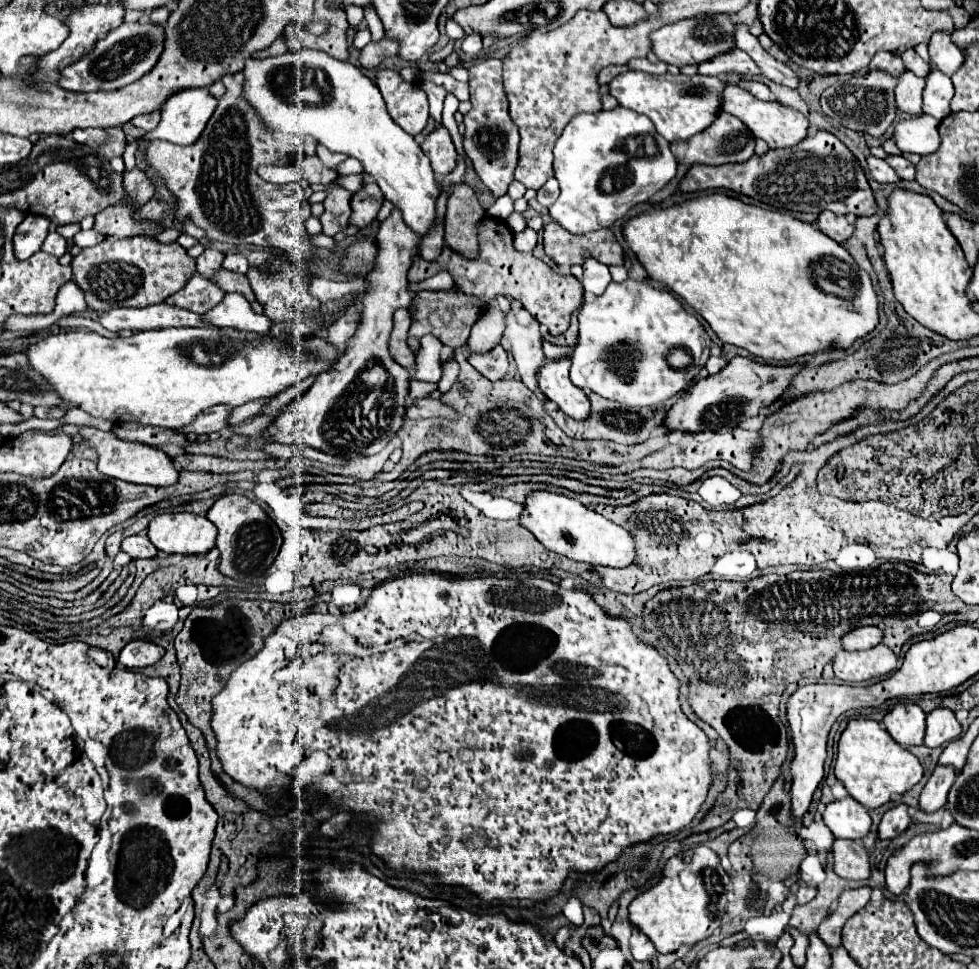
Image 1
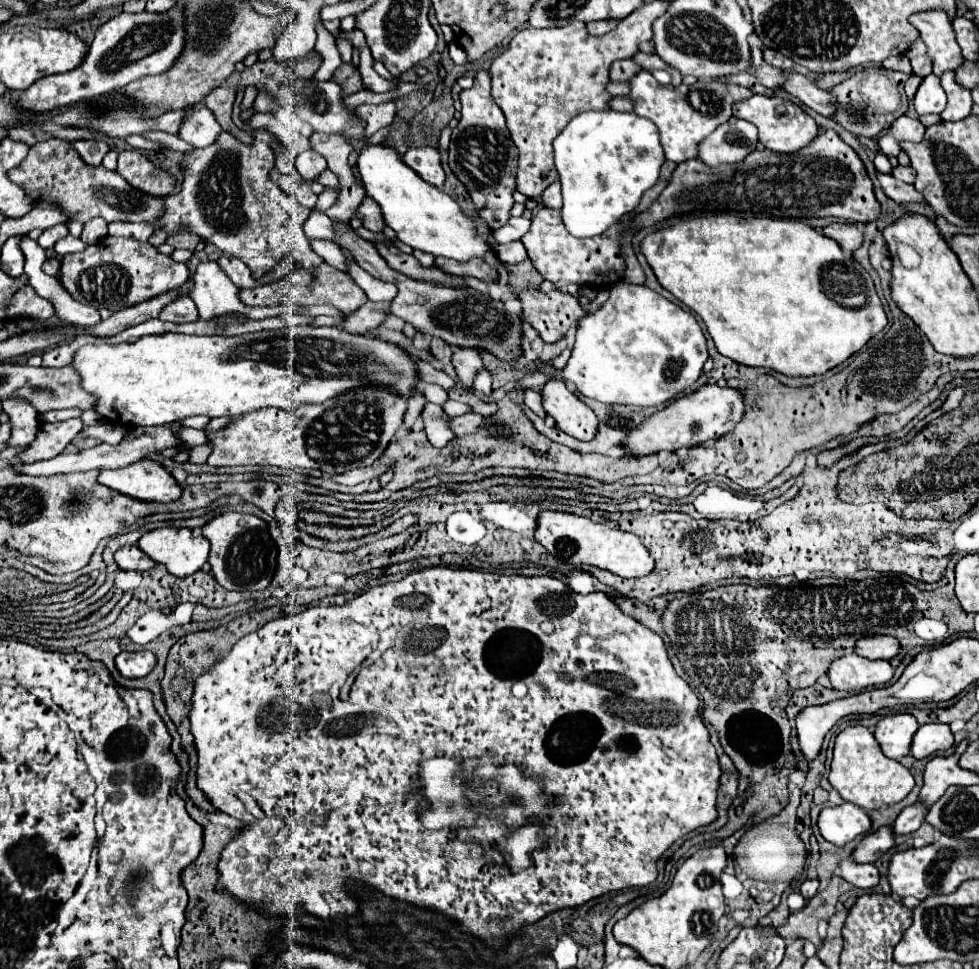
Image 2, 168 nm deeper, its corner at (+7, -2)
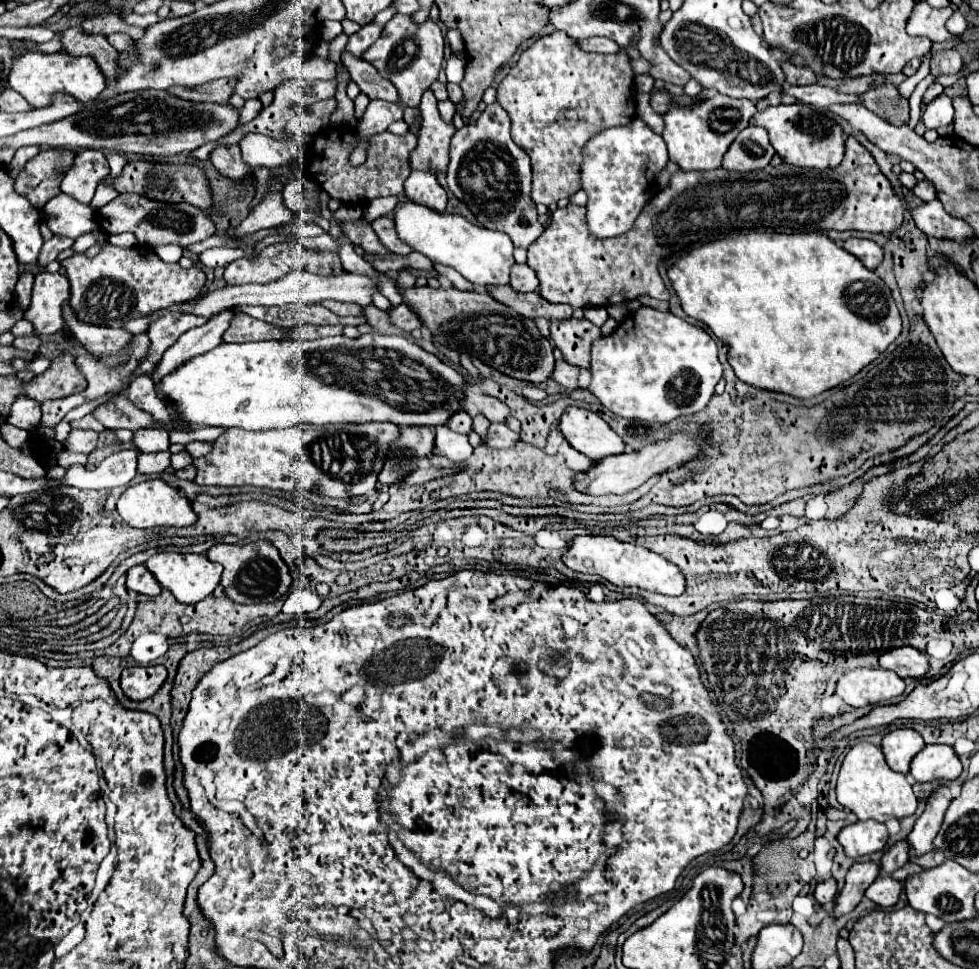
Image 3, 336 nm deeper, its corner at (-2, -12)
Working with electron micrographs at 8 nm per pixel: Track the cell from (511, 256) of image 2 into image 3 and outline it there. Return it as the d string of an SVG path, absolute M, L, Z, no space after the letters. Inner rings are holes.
M513 264L511 268L511 286L517 292L531 292L537 290L539 280L533 268L529 268L529 264Z

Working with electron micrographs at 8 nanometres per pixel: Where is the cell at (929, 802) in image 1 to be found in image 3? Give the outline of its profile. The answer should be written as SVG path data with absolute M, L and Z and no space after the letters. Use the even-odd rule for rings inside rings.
M899 840L895 842L887 852L885 856L881 858L881 868L887 870L887 872L893 872L897 868L901 868L907 860L909 860L909 842L907 840Z

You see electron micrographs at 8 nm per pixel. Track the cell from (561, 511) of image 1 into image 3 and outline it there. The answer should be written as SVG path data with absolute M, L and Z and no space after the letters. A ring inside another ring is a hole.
M575 536L569 542L561 560L567 568L571 568L575 572L597 574L597 576L609 580L611 584L615 584L619 588L635 586L635 588L643 588L649 592L669 594L669 596L677 596L685 590L685 578L677 570L677 566L673 566L671 562L667 562L659 554L653 554L647 548L633 546L627 542L619 542L613 536Z

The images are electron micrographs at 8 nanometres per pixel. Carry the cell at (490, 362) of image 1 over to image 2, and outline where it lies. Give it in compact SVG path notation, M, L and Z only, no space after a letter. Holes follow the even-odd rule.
M482 370L482 372L476 376L474 388L476 388L476 392L480 392L480 394L490 394L490 392L492 392L492 378L490 378L488 370Z

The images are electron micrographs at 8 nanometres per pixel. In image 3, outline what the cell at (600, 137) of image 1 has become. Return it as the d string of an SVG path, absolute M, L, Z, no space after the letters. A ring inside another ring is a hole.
M641 118L631 120L625 126L613 126L597 132L595 136L589 138L589 142L581 150L583 162L579 170L581 186L587 192L587 228L595 238L615 238L625 232L629 232L637 220L637 216L643 212L645 204L651 198L651 186L657 178L657 174L667 166L669 154L667 154L667 144L663 138L653 132Z

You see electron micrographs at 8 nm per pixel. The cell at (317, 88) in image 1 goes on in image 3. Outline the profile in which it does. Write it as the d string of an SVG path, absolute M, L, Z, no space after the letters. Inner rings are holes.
M399 196L399 198L401 202L393 210L395 230L399 238L405 244L409 244L415 252L425 254L431 262L439 262L455 268L463 278L467 278L475 286L509 282L509 270L515 260L513 260L513 242L507 234L471 224L459 214L437 212L429 206L413 202L407 196Z

